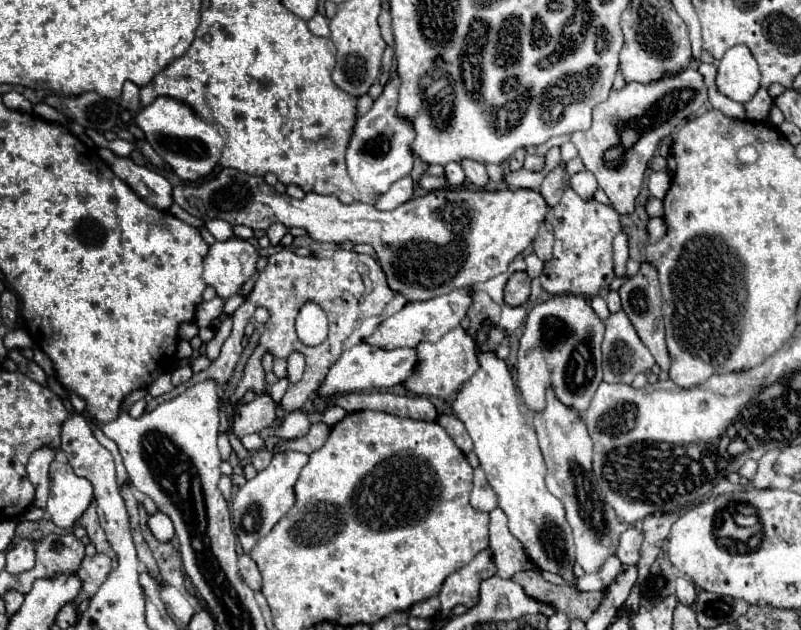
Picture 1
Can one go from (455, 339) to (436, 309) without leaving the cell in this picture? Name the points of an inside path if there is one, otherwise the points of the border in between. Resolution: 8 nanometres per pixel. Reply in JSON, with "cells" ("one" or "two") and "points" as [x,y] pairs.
{"cells":"two","points":[[415,348],[420,342],[439,342],[444,334],[462,324]]}

